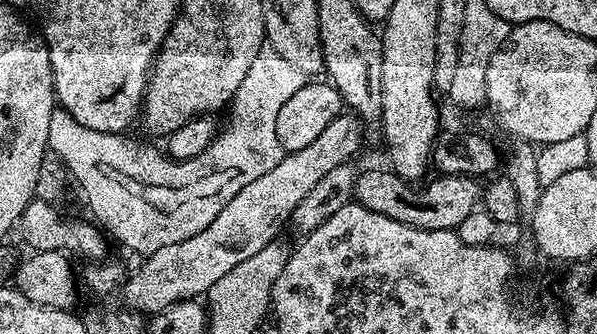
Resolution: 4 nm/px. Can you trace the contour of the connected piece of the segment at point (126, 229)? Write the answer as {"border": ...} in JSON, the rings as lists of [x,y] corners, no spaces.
{"border":[[[265,44],[252,59],[252,67],[248,67],[248,75],[244,75],[244,83],[234,93],[229,106],[230,122],[221,126],[220,132],[202,154],[187,161],[171,160],[165,152],[154,145],[137,145],[134,141],[126,141],[127,136],[119,133],[94,131],[77,123],[66,110],[56,109],[49,120],[47,148],[66,165],[71,178],[82,189],[86,196],[86,205],[90,208],[89,216],[111,238],[113,236],[122,245],[127,245],[134,253],[149,255],[160,251],[160,247],[172,247],[172,243],[180,243],[180,239],[192,239],[200,231],[224,211],[224,207],[240,191],[240,187],[248,187],[252,179],[260,179],[264,171],[272,171],[276,163],[284,155],[280,147],[280,139],[276,139],[276,115],[280,115],[280,107],[304,87],[308,77],[296,67],[292,67],[270,44]]]}

